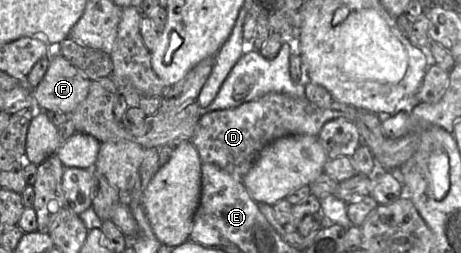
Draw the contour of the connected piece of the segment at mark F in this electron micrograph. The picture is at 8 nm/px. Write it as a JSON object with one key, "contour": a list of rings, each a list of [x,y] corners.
{"contour":[[[51,53],[49,66],[44,77],[35,88],[31,88],[35,108],[38,110],[58,110],[70,114],[86,99],[90,84],[91,80],[85,77],[63,55]]]}

